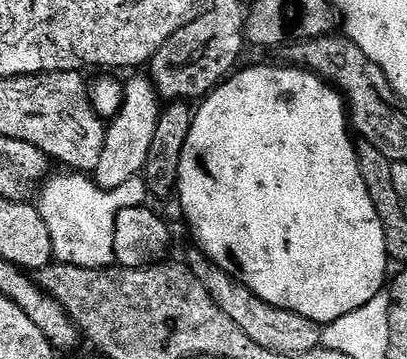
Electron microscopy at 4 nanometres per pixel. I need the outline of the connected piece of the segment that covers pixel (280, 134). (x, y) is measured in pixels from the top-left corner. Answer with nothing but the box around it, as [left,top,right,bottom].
[174,64,390,326]

